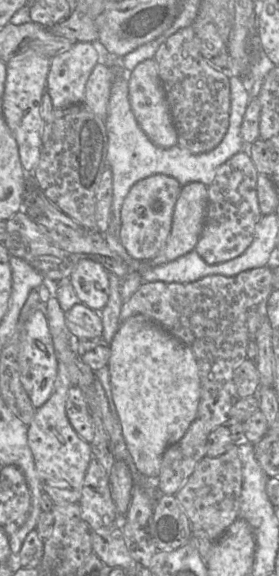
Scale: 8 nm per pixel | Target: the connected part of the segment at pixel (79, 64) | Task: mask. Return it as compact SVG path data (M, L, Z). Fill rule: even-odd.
M78 42L51 59L47 91L55 109L84 104L86 84L98 63L92 43Z

